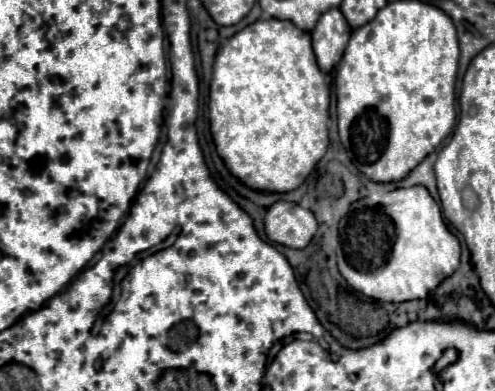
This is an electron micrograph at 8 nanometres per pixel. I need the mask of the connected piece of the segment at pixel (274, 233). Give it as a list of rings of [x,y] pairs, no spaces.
[[[279,200],[265,214],[265,232],[271,242],[305,248],[317,232],[315,214],[295,202]]]

